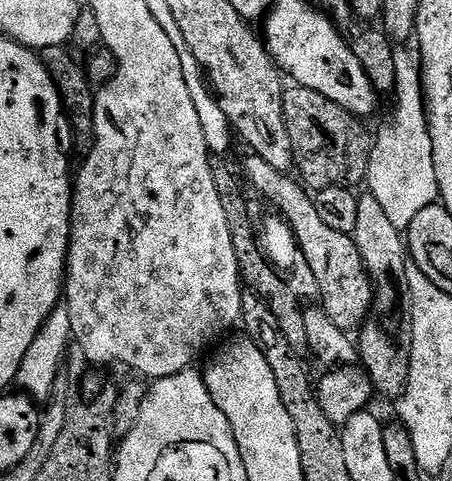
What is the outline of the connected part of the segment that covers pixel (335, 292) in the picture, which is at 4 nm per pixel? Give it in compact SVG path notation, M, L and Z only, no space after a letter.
M249 153L247 157L244 162L244 174L242 170L243 181L249 187L252 185L266 201L273 202L276 205L273 207L287 218L300 246L300 256L310 264L311 271L318 280L318 298L330 320L342 330L355 331L373 309L374 287L353 235L336 232L325 224L315 208L315 197L295 177L292 179L291 173L266 164L266 160L254 153Z

